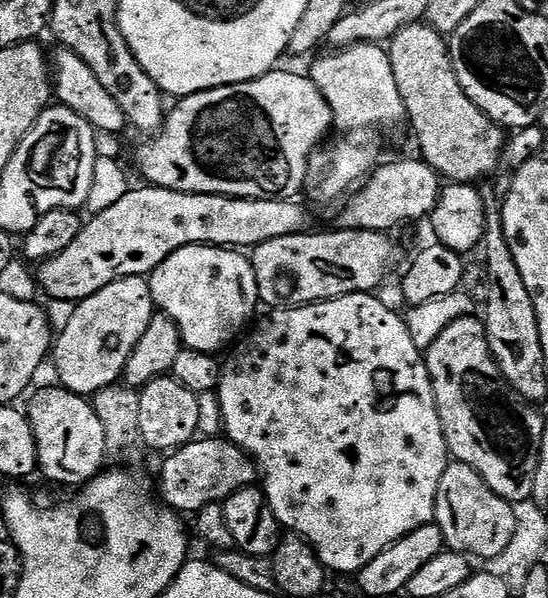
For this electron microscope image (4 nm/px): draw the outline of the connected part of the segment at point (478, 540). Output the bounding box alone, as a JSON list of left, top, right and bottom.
[435,462,515,562]

